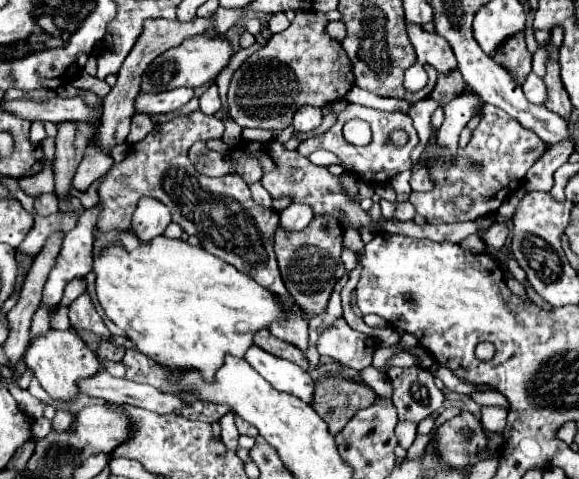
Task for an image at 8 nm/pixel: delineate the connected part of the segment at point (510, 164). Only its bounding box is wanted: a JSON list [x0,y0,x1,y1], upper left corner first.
[410,104,546,224]

